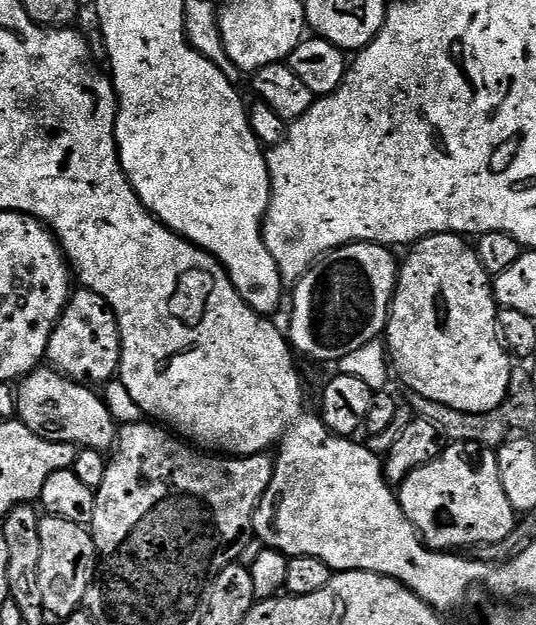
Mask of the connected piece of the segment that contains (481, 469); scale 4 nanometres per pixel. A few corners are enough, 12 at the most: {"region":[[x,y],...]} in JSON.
{"region":[[451,442],[396,490],[439,552],[496,544],[516,511],[498,455]]}

